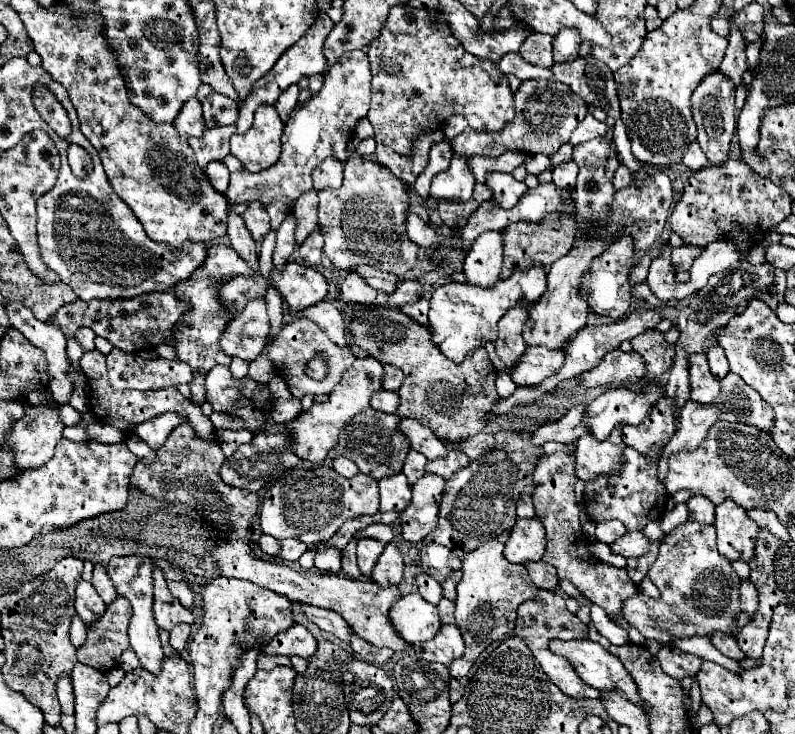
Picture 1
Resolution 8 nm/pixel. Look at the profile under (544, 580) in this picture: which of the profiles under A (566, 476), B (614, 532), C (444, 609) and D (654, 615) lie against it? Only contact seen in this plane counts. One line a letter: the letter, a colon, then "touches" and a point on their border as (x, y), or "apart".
A: touches (552, 566)
B: apart
C: apart
D: apart

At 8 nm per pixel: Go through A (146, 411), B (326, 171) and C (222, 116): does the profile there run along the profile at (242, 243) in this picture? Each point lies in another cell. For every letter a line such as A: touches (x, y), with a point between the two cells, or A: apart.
A: apart
B: apart
C: apart

